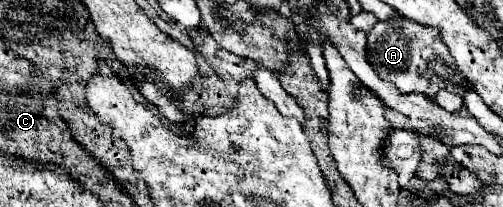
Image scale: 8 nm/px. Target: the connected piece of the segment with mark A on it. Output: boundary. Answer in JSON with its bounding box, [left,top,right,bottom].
[367,16,469,98]

